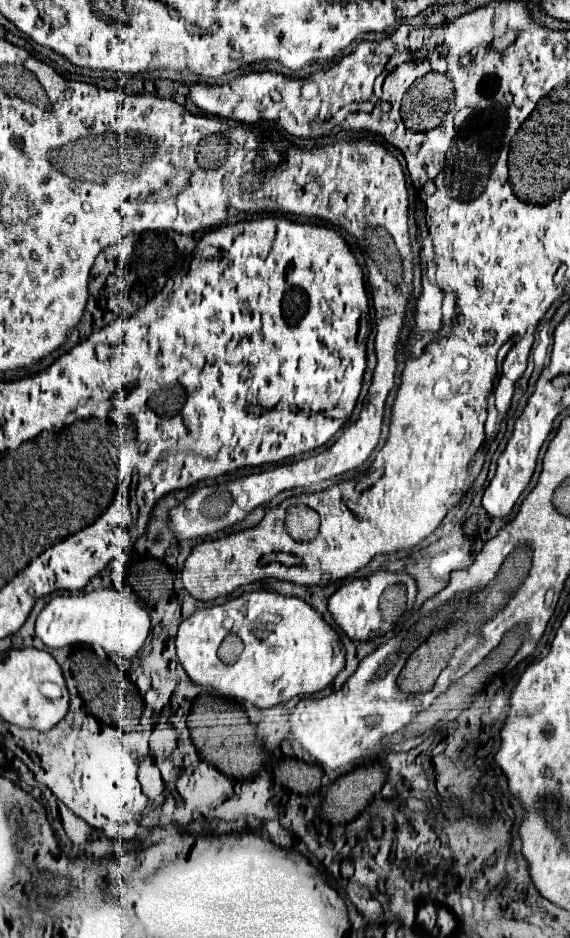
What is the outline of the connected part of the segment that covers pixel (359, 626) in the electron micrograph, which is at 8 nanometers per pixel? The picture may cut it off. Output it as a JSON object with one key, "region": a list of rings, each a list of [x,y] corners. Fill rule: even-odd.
{"region":[[[375,572],[369,578],[357,578],[353,582],[343,584],[329,598],[329,610],[335,622],[347,632],[351,640],[369,640],[383,626],[383,618],[379,612],[379,598],[387,586],[397,584],[397,582],[413,582],[413,576],[405,572]]]}

